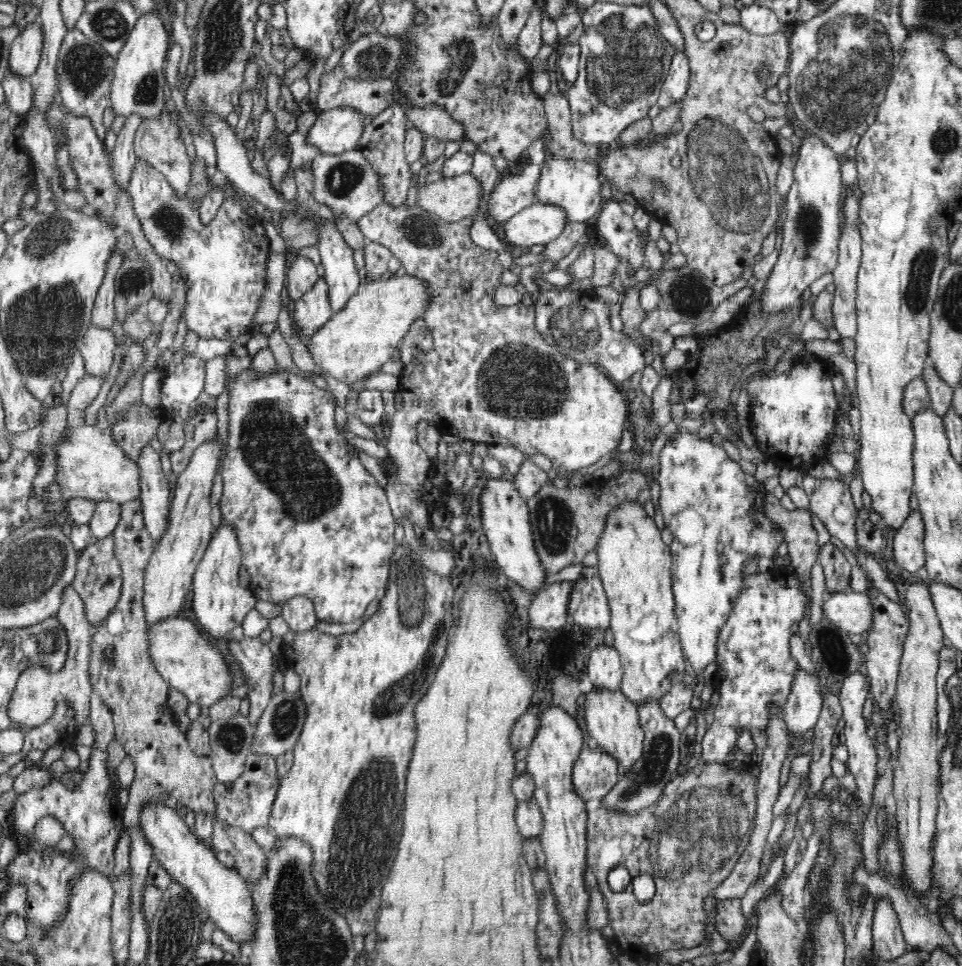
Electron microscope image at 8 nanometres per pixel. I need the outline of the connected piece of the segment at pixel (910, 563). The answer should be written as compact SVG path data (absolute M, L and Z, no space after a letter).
M912 509L893 537L893 561L896 568L917 572L925 566L925 528L920 509Z

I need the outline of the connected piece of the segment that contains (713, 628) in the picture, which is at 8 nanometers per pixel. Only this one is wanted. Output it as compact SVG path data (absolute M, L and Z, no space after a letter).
M674 438L672 445L662 448L658 460L658 506L663 514L665 528L670 530L674 538L669 547L672 553L671 573L679 642L692 670L701 679L702 670L712 663L716 664L718 634L730 617L734 600L744 588L742 563L749 556L773 558L785 534L764 513L766 492L763 485L756 477L744 474L740 465L728 457L723 447L690 438Z

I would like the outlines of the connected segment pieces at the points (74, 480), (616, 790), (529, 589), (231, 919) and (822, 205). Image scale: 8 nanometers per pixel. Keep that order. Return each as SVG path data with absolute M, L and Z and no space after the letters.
M84 425L63 432L64 436L50 448L58 463L55 481L60 483L62 501L82 497L97 502L110 500L121 505L140 499L140 467L118 447L110 429Z
M650 698L648 702L638 707L639 724L644 732L643 753L638 757L631 769L619 773L617 783L608 791L601 800L601 806L605 806L612 812L627 812L636 814L642 808L652 806L660 795L663 788L673 777L676 777L678 763L680 762L680 736L681 731L670 721L660 708L658 700Z
M488 477L481 494L481 523L487 536L490 550L495 555L495 565L509 580L522 587L526 593L538 593L547 578L534 548L534 539L529 521L527 501L522 498L513 483L506 479Z
M159 804L141 807L141 819L138 824L144 831L146 841L152 847L156 858L172 879L187 888L197 900L204 912L204 917L210 917L217 928L230 936L232 942L244 944L252 940L256 914L252 901L251 886L235 869L222 865L215 855L212 846L200 842L190 831L186 821L178 815L176 809Z
M804 131L799 133L803 140L798 150L793 184L783 200L785 220L780 255L761 291L762 310L768 315L799 306L802 292L823 274L832 274L838 264L841 236L838 200L842 183L839 156L819 137Z

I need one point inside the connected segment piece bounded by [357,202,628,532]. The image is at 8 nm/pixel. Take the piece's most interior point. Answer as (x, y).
(490, 377)

